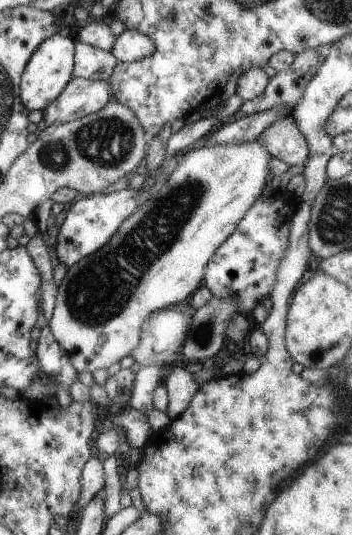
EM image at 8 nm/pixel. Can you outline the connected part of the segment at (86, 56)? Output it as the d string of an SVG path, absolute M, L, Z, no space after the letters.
M76 40L74 56L74 78L107 80L117 66L118 60L112 52Z

